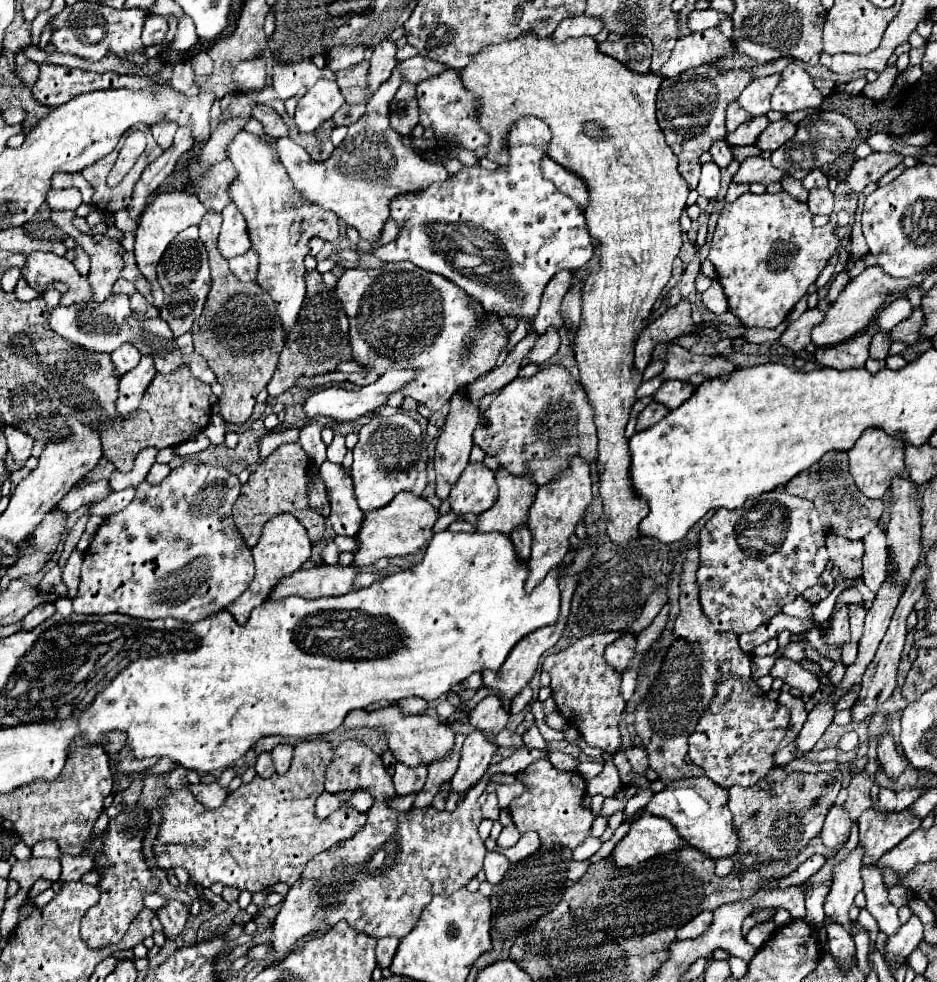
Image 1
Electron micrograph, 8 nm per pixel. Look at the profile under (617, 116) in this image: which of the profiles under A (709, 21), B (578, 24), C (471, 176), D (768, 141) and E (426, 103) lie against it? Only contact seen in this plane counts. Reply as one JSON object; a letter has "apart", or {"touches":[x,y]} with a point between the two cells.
{"A":"apart","B":{"touches":[571,37]},"C":{"touches":[515,124]},"D":"apart","E":{"touches":[477,107]}}

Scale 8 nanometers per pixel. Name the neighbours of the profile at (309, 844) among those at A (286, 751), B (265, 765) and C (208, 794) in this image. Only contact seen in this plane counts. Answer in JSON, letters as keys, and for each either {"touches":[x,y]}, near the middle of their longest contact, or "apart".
{"A":{"touches":[290,764]},"B":{"touches":[265,776]},"C":{"touches":[203,804]}}

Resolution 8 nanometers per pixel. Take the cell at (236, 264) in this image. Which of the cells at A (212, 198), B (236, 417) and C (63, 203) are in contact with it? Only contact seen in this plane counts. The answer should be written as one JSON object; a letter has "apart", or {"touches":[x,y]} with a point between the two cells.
{"A":"apart","B":{"touches":[236,275]},"C":"apart"}

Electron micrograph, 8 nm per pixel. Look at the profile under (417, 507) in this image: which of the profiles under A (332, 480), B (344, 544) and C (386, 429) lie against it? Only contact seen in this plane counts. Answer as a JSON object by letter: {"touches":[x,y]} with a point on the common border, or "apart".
{"A":{"touches":[361,525]},"B":{"touches":[359,544]},"C":{"touches":[392,499]}}

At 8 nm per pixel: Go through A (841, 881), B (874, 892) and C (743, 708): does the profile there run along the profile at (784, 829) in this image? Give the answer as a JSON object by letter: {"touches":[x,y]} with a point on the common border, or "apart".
{"A":"apart","B":"apart","C":{"touches":[753,784]}}

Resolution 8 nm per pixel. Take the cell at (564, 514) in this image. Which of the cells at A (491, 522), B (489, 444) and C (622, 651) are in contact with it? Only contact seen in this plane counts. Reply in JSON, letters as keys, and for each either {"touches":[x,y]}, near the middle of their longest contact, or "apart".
{"A":{"touches":[530,505]},"B":{"touches":[565,468]},"C":"apart"}

